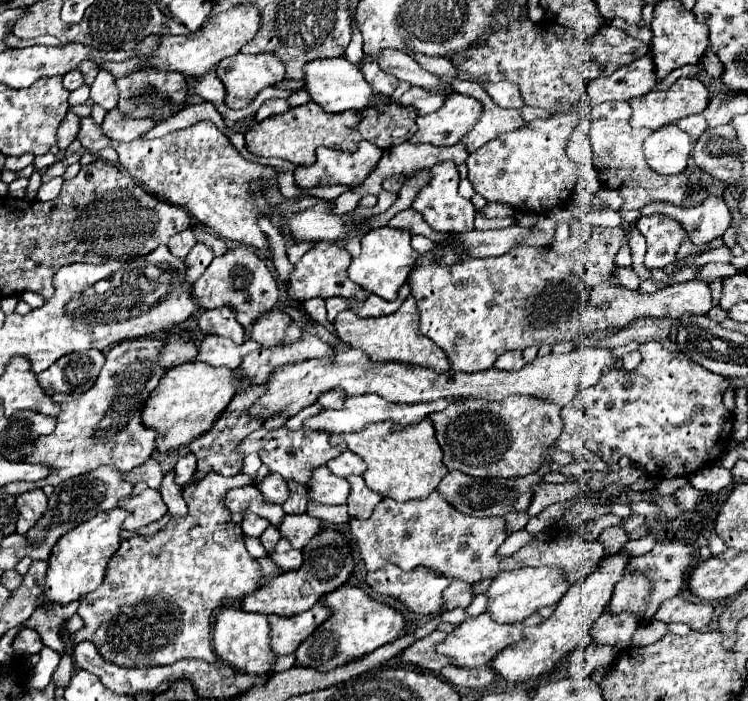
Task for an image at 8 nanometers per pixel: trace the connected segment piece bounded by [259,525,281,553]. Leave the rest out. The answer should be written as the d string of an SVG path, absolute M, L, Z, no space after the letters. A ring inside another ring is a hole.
M269 525L269 527L267 527L267 531L259 537L259 541L263 543L263 547L265 547L267 551L271 551L271 553L273 553L275 545L279 543L279 539L281 539L281 533L279 533L279 529L277 529L277 527L273 527L273 525Z

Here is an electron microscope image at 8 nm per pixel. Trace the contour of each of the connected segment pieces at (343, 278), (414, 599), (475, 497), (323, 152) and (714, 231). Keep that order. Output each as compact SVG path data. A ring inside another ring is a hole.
M319 243L313 247L313 251L307 251L301 261L293 267L289 281L287 281L287 291L289 297L303 303L313 297L329 299L329 297L343 297L343 299L355 299L363 301L367 299L367 291L363 291L357 283L353 283L347 277L347 267L351 263L351 255L347 249L335 245L335 243Z
M391 561L385 563L381 569L367 573L367 585L371 585L375 593L397 597L407 609L411 609L411 611L415 611L415 613L421 613L421 615L437 615L437 613L443 611L443 607L445 607L443 591L449 587L451 581L453 581L451 577L441 575L441 573L435 571L435 569L415 567L413 571L403 571L401 567L397 567L397 565L391 563Z
M449 471L449 475L443 477L437 491L459 511L475 517L489 517L489 515L505 515L511 511L525 511L531 505L533 499L533 487L537 483L543 483L539 473L531 473L525 477L493 477L493 479L477 479L467 477L461 471Z
M369 141L359 143L357 151L335 151L335 149L317 149L317 161L309 167L295 169L297 187L321 187L321 185L351 185L357 187L365 181L369 171L381 159L381 149Z
M709 195L697 209L685 209L685 207L675 207L667 203L651 203L645 205L643 215L651 213L663 213L667 217L679 219L683 223L685 231L691 231L689 239L695 245L703 245L707 241L713 241L725 233L725 229L731 225L731 211L725 203L723 197ZM697 227L697 229L693 229Z

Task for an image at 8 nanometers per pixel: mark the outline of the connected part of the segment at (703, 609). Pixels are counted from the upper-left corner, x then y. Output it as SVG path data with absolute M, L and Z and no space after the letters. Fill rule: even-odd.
M675 595L673 599L667 599L663 607L659 607L659 611L655 613L655 619L663 623L685 623L691 629L701 631L713 619L713 605L691 603L691 601L685 601L681 595Z

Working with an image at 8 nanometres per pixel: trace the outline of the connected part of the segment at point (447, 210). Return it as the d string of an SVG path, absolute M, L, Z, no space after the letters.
M447 161L447 163L439 163L431 169L431 181L429 185L417 195L415 203L417 203L417 211L423 215L425 223L429 223L431 229L447 233L447 231L471 231L473 229L473 217L475 217L475 207L469 199L463 199L457 193L457 185L459 185L459 173L457 173L457 165Z

